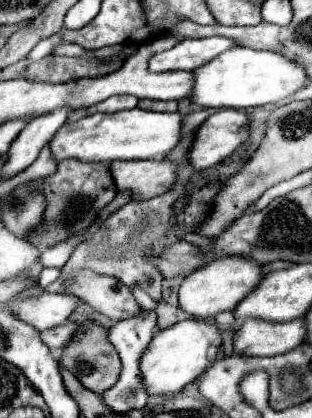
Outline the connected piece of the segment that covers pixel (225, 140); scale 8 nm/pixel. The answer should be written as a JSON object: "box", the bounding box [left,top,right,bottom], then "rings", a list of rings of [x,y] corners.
{"box":[188,109,248,169],"rings":[[[222,109],[198,127],[188,149],[188,161],[194,169],[208,169],[226,159],[246,139],[248,115],[234,109]]]}

